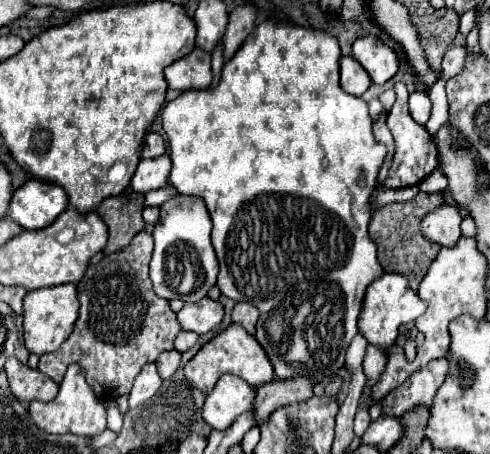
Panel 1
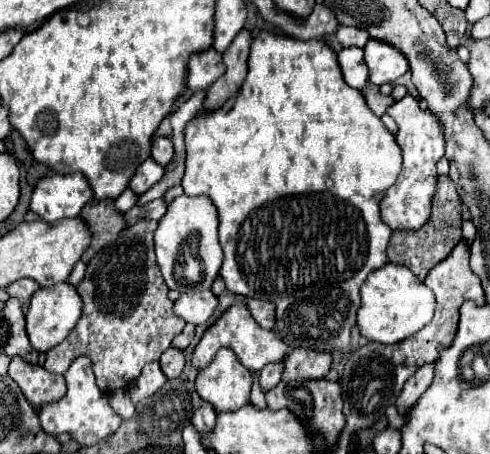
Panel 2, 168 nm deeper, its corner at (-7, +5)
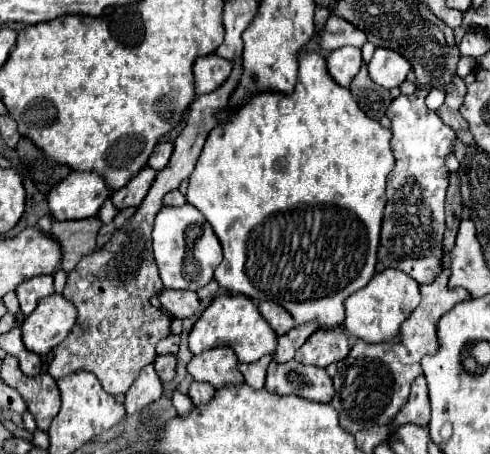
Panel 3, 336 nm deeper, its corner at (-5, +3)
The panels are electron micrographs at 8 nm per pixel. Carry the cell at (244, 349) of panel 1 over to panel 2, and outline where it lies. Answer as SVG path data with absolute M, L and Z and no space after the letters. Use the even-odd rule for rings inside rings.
M235 303L233 307L229 307L229 311L225 311L225 313L219 317L219 321L207 329L207 333L203 335L201 343L195 347L195 353L193 353L193 357L191 357L193 367L197 367L197 369L209 367L213 355L215 355L219 349L223 349L223 347L231 349L231 351L237 355L237 359L239 359L249 371L253 371L253 373L261 371L261 369L263 369L265 365L269 365L269 363L283 361L283 359L287 357L287 347L285 347L285 343L283 343L273 331L259 327L259 325L255 323L255 319L251 317L251 313L247 311L245 303Z

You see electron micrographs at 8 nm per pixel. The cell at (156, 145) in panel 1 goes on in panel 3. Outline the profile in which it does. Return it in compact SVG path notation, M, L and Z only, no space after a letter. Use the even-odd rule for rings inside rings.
M163 141L163 143L157 143L151 157L149 157L149 167L155 169L155 171L161 171L167 167L169 159L171 159L171 153L173 153L173 143L169 141Z

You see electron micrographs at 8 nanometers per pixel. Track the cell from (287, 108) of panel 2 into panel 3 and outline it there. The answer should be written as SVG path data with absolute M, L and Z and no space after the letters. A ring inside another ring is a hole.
M301 53L299 57L299 77L295 91L291 95L281 93L263 93L257 97L251 97L243 107L237 109L237 113L231 117L227 125L215 127L207 143L201 151L201 157L197 161L195 171L189 177L189 189L187 189L187 201L195 205L205 219L211 223L215 235L221 241L223 247L223 261L215 269L217 283L231 291L231 293L243 293L251 297L253 301L275 301L281 307L285 307L295 323L307 323L311 319L319 321L319 327L337 327L345 319L345 307L343 301L365 287L369 279L375 273L375 261L377 261L377 245L379 245L379 231L381 231L381 219L385 209L385 179L393 171L395 157L391 151L391 129L385 129L379 121L371 121L353 101L349 95L349 89L337 87L337 83L329 77L325 59L319 53Z

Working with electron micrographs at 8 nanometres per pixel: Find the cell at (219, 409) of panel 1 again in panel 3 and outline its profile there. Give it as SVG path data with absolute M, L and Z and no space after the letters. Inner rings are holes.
M215 347L215 349L207 349L205 353L195 355L189 361L187 371L193 375L195 381L207 381L215 389L219 389L227 383L233 383L233 385L243 383L243 375L239 373L237 363L239 361L233 349Z

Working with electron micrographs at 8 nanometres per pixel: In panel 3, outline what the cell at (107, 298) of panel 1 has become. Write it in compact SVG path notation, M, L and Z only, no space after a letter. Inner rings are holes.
M235 59L233 63L233 73L217 91L199 95L193 101L187 125L175 141L169 165L157 173L147 197L137 207L133 217L129 217L129 221L119 231L115 231L115 235L103 249L89 253L89 257L83 257L77 269L67 273L67 285L63 295L77 307L77 321L71 333L53 349L55 357L49 363L51 377L59 379L75 371L89 371L97 375L107 393L117 395L125 393L137 379L139 371L155 361L155 345L171 333L171 317L163 309L155 309L149 303L149 299L163 289L151 249L153 221L163 207L163 195L177 189L181 181L193 173L205 139L209 131L217 125L215 113L227 105L239 81L241 59Z

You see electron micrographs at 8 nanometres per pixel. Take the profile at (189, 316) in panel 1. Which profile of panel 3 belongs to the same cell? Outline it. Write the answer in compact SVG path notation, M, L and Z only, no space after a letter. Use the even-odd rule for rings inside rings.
M161 289L159 301L167 313L171 313L177 319L191 317L199 309L199 297L195 291L171 291L171 289Z

